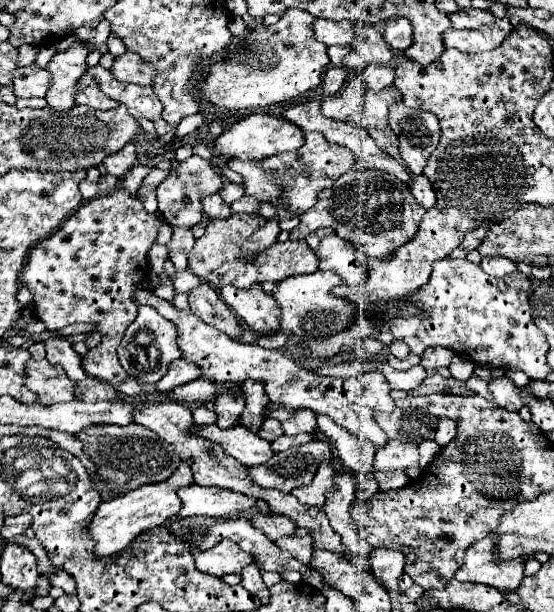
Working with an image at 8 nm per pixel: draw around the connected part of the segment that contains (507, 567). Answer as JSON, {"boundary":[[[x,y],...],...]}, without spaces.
{"boundary":[[[488,535],[482,541],[476,541],[470,545],[464,553],[464,557],[472,557],[472,563],[466,561],[456,571],[458,581],[472,581],[472,583],[484,583],[490,587],[500,589],[500,593],[508,595],[514,589],[518,589],[520,581],[524,579],[524,559],[512,559],[512,561],[492,561],[492,547],[496,545],[496,537]]]}

